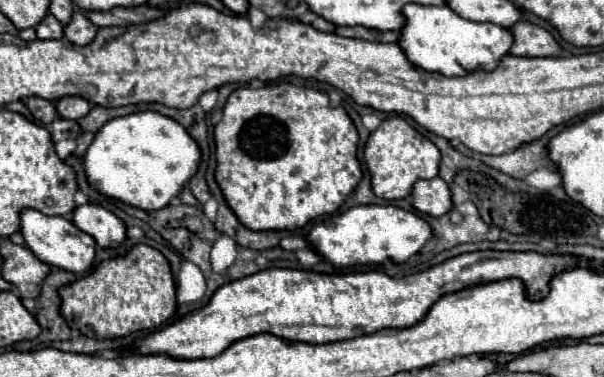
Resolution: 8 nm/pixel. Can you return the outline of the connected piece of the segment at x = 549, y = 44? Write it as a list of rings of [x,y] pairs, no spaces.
[[[522,20],[514,24],[510,32],[514,34],[514,46],[510,48],[510,54],[514,56],[560,56],[562,54],[562,46],[556,42],[556,38],[548,30],[536,24]]]

